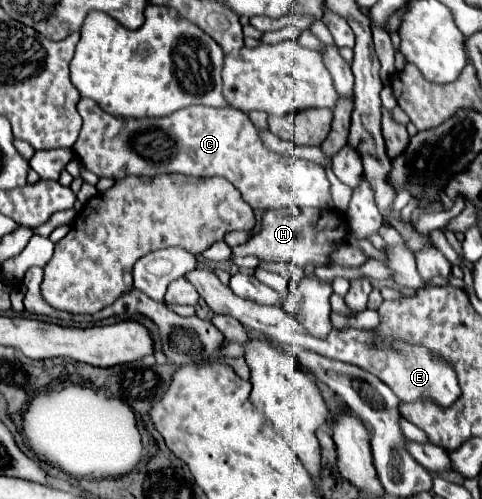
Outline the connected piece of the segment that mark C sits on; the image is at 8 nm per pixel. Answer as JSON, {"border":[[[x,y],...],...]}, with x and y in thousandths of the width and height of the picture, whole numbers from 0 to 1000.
{"border":[[[170,196],[162,208],[162,224],[170,232],[170,261],[154,289],[154,305],[174,325],[183,341],[191,341],[199,353],[216,357],[257,357],[266,349],[282,353],[328,353],[340,345],[373,345],[386,353],[461,353],[477,361],[502,389],[502,397],[523,417],[566,419],[598,417],[598,413],[664,413],[664,417],[689,417],[689,393],[685,393],[685,365],[676,353],[672,333],[660,325],[614,317],[614,313],[589,313],[556,301],[519,244],[519,236],[506,224],[494,224],[485,216],[423,216],[423,212],[398,212],[382,216],[373,224],[361,224],[357,232],[340,236],[282,236],[282,240],[257,240],[241,232],[224,232],[195,200]]]}

